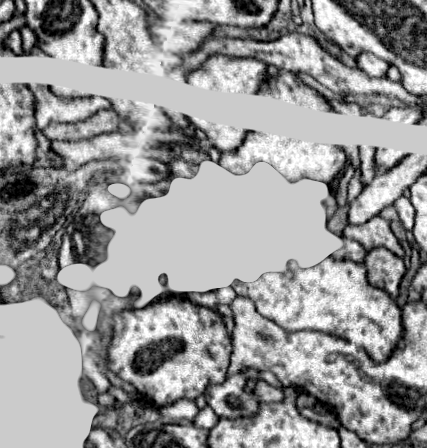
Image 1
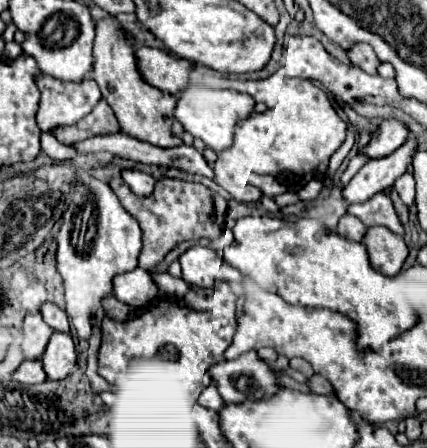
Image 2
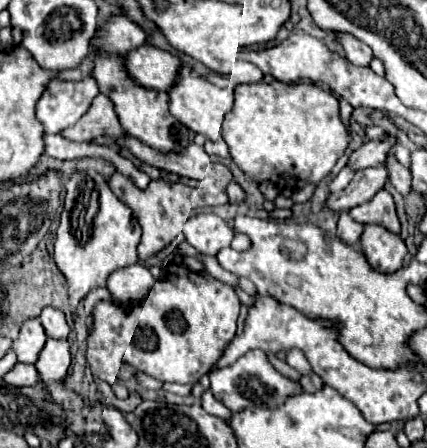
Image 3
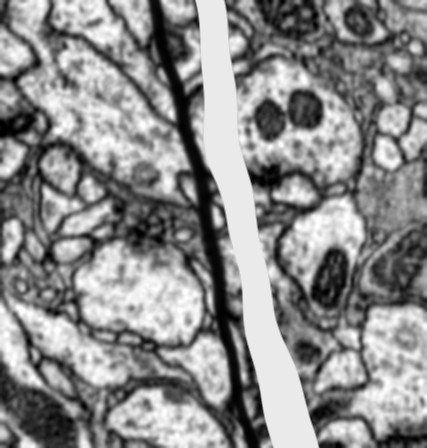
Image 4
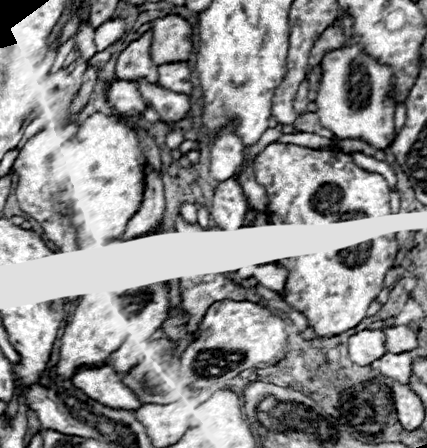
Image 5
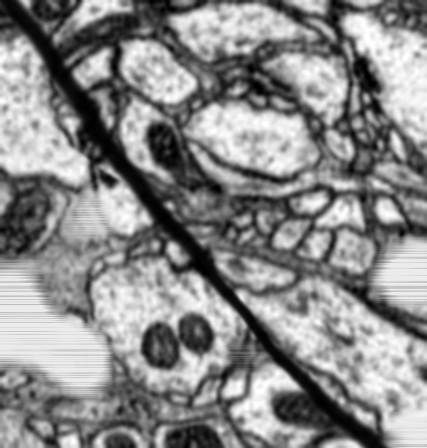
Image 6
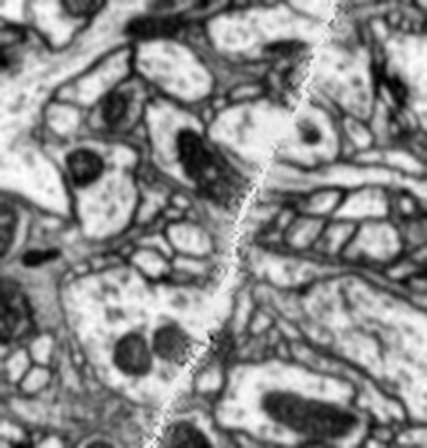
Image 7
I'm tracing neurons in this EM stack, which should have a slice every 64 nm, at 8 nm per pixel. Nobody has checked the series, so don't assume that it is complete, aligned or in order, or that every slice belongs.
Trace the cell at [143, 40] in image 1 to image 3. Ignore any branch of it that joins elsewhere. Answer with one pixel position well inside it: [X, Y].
[144, 114]

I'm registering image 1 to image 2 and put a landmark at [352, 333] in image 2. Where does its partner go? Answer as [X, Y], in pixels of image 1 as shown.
[348, 353]

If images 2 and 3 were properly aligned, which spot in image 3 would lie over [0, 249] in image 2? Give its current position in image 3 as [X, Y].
[0, 248]

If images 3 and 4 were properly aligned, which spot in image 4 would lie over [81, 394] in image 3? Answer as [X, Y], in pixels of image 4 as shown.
[362, 86]

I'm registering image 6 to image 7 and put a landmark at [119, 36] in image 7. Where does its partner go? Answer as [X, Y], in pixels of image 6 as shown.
[94, 36]

